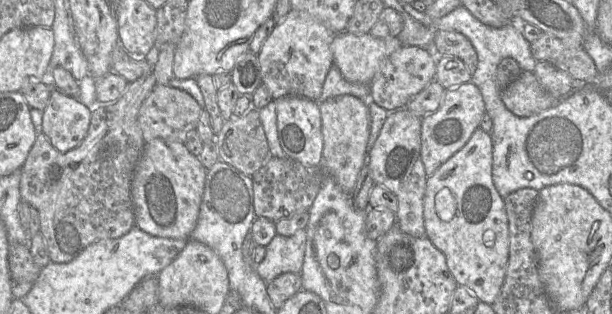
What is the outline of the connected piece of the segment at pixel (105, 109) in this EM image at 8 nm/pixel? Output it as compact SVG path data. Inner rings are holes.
M152 67L139 79L129 82L118 100L99 104L91 112L90 125L84 140L70 151L59 152L43 133L37 134L21 167L19 189L21 199L39 213L40 233L45 239L51 262L70 262L92 243L120 238L136 226L131 189L133 176L146 144L138 123L138 113L143 101L156 85Z

